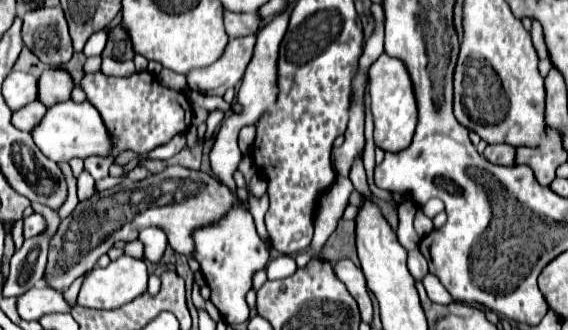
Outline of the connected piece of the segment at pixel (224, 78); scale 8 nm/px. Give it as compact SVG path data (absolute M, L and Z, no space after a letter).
M256 35L230 39L224 55L216 63L204 69L190 71L186 75L190 89L198 93L224 95L226 89L238 87L254 55L254 45L256 45Z

